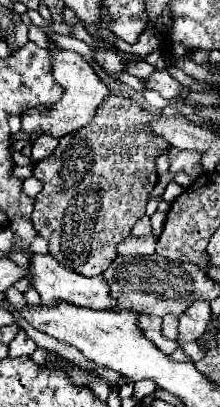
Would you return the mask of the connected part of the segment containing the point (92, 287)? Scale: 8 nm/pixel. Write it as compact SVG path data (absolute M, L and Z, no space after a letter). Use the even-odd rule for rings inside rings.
M34 255L30 261L30 269L34 273L32 287L40 293L42 305L54 307L60 301L78 305L78 307L90 307L90 309L110 309L116 307L116 299L110 295L110 287L102 275L96 277L84 277L64 265L60 265L52 255Z

